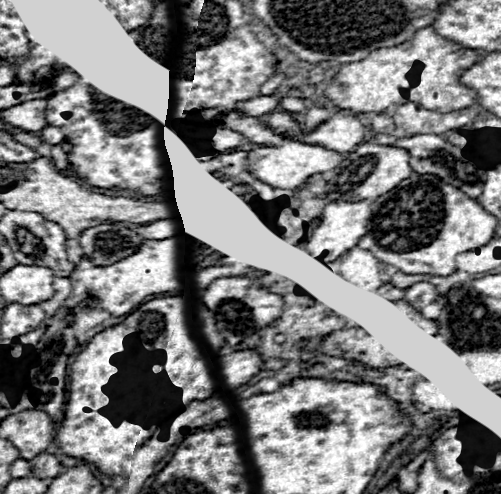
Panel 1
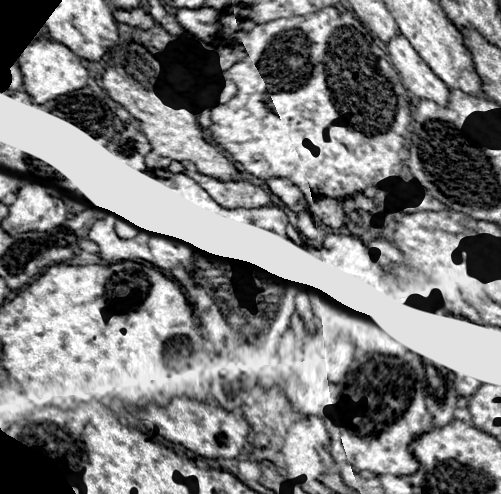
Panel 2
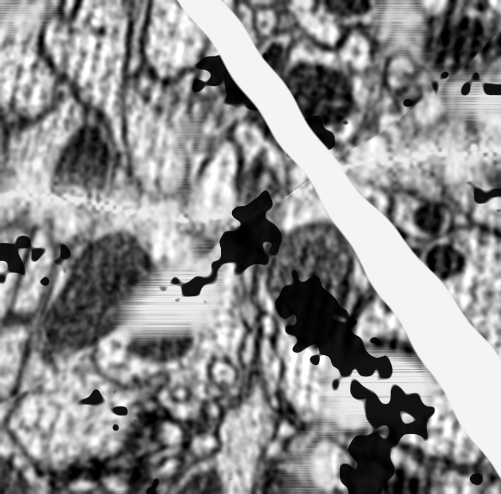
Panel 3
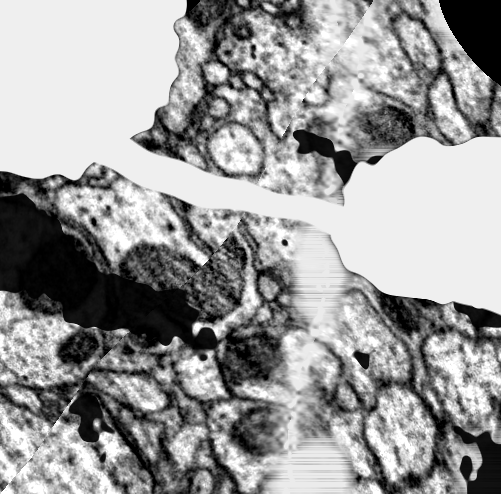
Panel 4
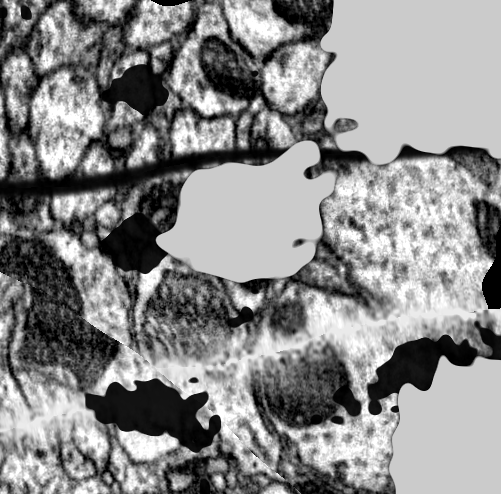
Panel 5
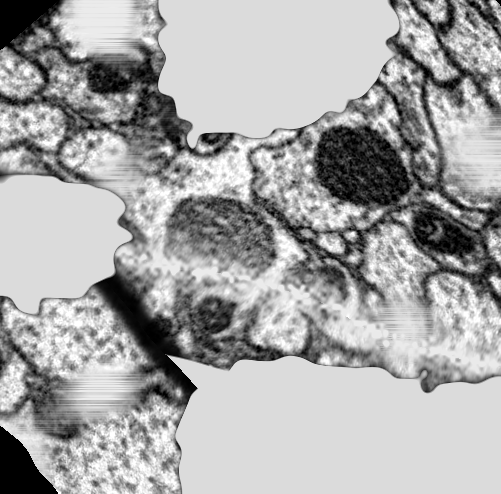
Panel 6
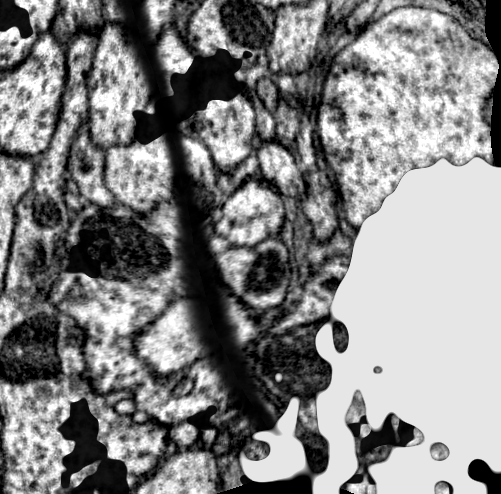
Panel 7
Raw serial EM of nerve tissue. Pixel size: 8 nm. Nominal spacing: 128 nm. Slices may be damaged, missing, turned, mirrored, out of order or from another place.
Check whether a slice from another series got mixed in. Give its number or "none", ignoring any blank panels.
none

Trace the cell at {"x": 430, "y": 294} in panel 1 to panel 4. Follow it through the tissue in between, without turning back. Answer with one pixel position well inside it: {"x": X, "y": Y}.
{"x": 201, "y": 488}

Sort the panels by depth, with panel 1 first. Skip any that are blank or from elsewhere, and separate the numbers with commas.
1, 2, 3, 4, 5, 6, 7

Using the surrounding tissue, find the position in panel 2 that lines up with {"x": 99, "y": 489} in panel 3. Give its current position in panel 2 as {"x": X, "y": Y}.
{"x": 195, "y": 4}

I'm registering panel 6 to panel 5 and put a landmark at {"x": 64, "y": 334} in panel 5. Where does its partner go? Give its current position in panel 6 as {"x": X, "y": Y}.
{"x": 368, "y": 148}

